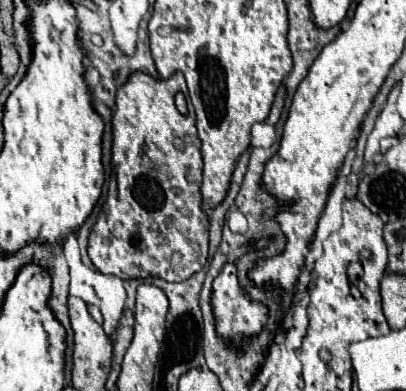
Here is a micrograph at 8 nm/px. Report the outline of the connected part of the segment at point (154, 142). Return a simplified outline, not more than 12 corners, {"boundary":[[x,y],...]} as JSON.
{"boundary":[[184,74],[116,92],[102,274],[184,282],[208,258]]}

